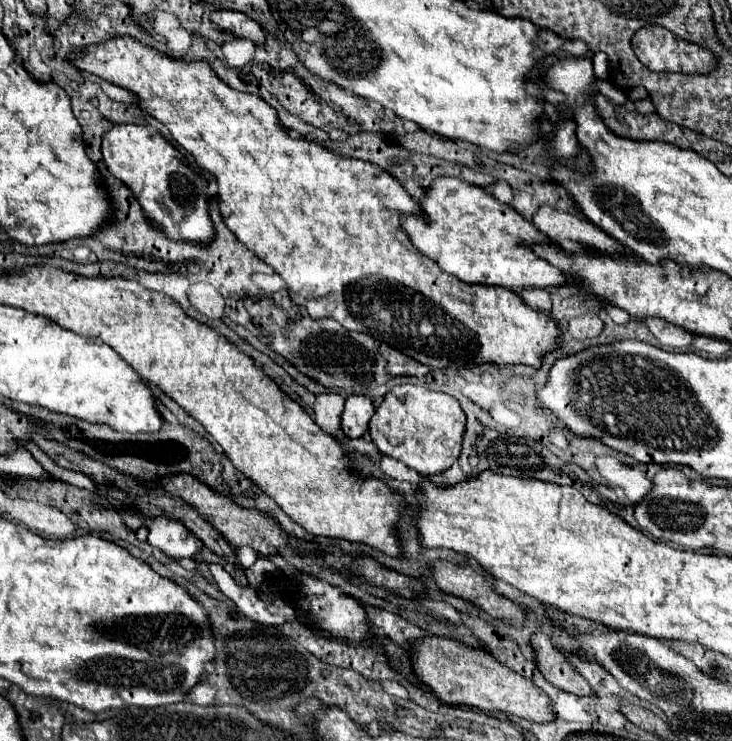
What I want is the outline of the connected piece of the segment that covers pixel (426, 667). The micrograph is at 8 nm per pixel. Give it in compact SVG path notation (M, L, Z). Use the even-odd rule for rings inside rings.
M427 635L425 639L415 641L415 645L417 651L413 653L413 669L443 703L475 707L481 711L505 711L537 723L549 723L557 719L555 711L551 709L551 699L545 691L537 689L533 681L525 679L517 671L499 663L485 649L473 649L457 639L439 635Z

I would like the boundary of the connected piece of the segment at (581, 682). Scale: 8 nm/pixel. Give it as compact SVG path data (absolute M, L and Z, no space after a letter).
M535 633L531 637L531 647L537 655L537 667L543 673L543 677L555 685L561 691L573 693L577 697L591 697L595 695L589 683L573 669L573 665L565 659L565 655L559 651L557 643L549 639L545 633Z

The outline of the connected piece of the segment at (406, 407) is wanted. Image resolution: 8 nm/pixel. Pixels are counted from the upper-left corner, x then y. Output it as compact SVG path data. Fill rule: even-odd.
M399 385L389 391L369 421L369 435L379 453L403 461L421 475L435 475L451 467L461 453L465 413L451 395L417 385Z

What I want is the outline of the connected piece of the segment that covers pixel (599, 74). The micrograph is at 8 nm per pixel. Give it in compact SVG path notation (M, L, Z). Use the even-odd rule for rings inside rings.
M594 53L592 57L593 69L597 79L607 79L607 55L605 53Z

